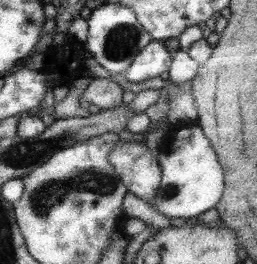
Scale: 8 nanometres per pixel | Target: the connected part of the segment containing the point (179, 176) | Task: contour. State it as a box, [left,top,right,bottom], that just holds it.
[153,119,226,222]

